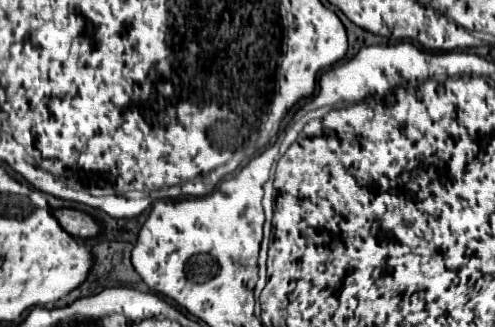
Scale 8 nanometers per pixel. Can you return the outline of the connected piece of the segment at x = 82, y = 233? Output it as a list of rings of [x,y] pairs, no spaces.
[[[58,209],[52,215],[56,217],[56,221],[60,223],[60,227],[66,233],[70,233],[78,239],[94,237],[100,231],[100,225],[88,213],[82,213],[82,211],[76,211],[76,209]]]

